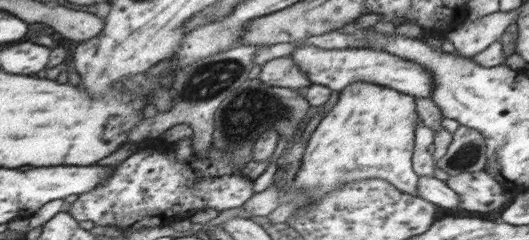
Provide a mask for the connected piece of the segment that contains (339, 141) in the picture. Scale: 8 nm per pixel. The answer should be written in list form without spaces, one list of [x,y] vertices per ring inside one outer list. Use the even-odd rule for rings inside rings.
[[[355,81],[339,93],[337,103],[327,115],[323,116],[311,135],[308,148],[305,149],[305,154],[303,154],[301,170],[295,176],[295,184],[293,184],[291,190],[287,190],[290,193],[288,202],[299,198],[305,200],[305,204],[294,210],[293,215],[297,215],[299,211],[305,211],[309,205],[317,203],[327,193],[339,189],[345,183],[370,178],[385,179],[401,192],[417,196],[419,177],[412,167],[413,151],[416,148],[415,126],[417,126],[417,120],[419,119],[417,107],[415,107],[415,97],[367,81]],[[298,188],[302,192],[295,195],[294,191]]]

